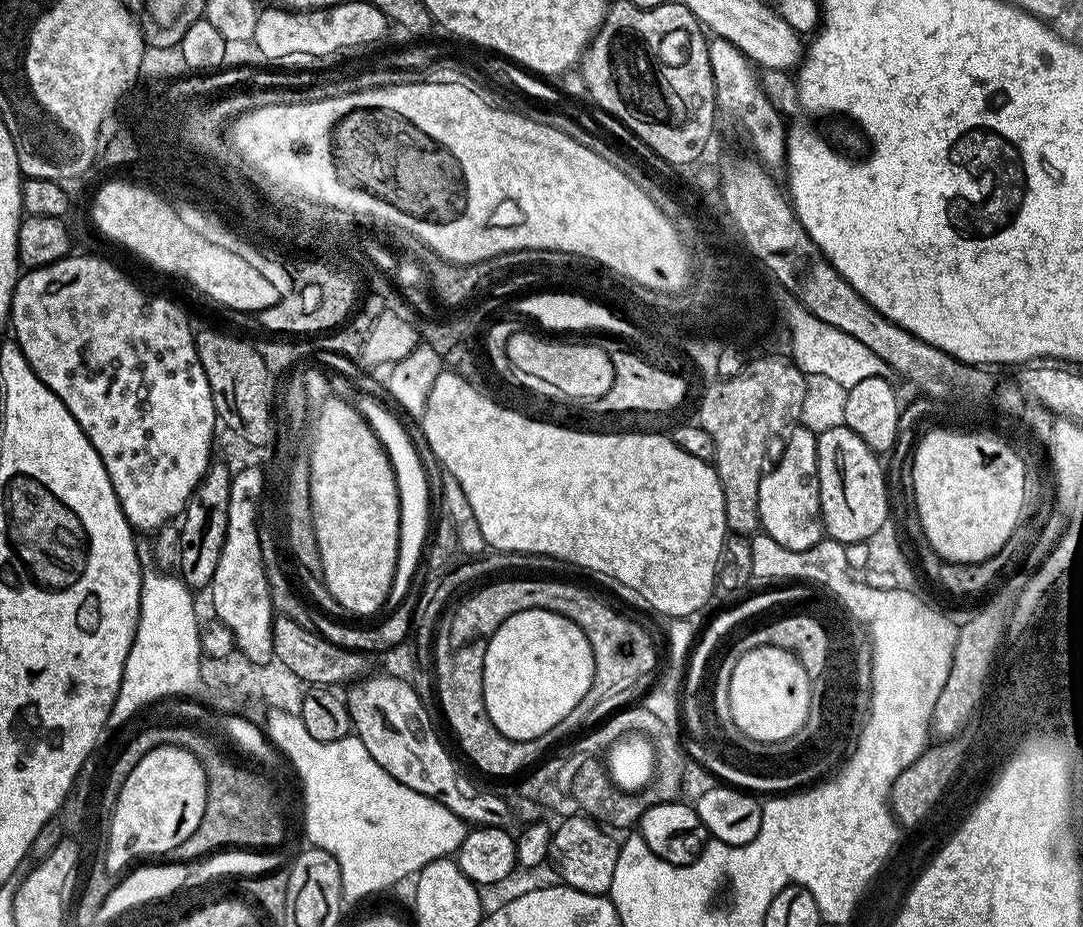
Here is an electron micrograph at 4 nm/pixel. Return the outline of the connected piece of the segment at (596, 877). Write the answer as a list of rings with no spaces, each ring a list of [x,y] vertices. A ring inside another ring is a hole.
[[[565,816],[559,823],[560,825],[555,825],[552,833],[552,845],[548,855],[560,872],[561,881],[586,894],[602,896],[611,893],[614,866],[618,866],[620,853],[617,837],[612,837],[615,835],[611,831],[605,830],[597,821],[590,820],[587,816]]]

